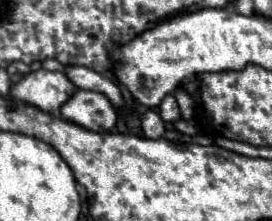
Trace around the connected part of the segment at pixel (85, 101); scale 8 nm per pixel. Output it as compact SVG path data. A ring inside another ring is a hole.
M79 89L61 107L61 119L85 127L89 131L105 133L111 131L111 127L117 123L117 111L113 109L105 95Z

